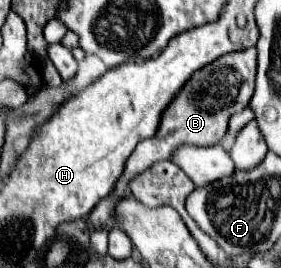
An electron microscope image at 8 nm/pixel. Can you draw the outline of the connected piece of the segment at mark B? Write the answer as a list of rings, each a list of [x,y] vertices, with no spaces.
[[[251,47],[245,51],[227,53],[219,57],[217,61],[213,61],[211,65],[203,67],[203,71],[195,73],[191,81],[187,81],[187,85],[183,87],[183,93],[179,93],[179,97],[175,97],[175,101],[167,107],[167,113],[163,113],[159,133],[137,145],[137,149],[133,151],[133,155],[129,157],[125,165],[125,173],[121,181],[117,183],[115,191],[91,211],[87,225],[89,227],[111,227],[113,225],[111,205],[115,205],[115,201],[121,195],[129,195],[127,183],[131,181],[131,177],[149,169],[155,161],[169,159],[177,147],[181,145],[217,145],[227,131],[229,117],[235,113],[241,113],[249,105],[249,99],[255,89],[255,71],[257,71],[257,51],[255,47]]]

